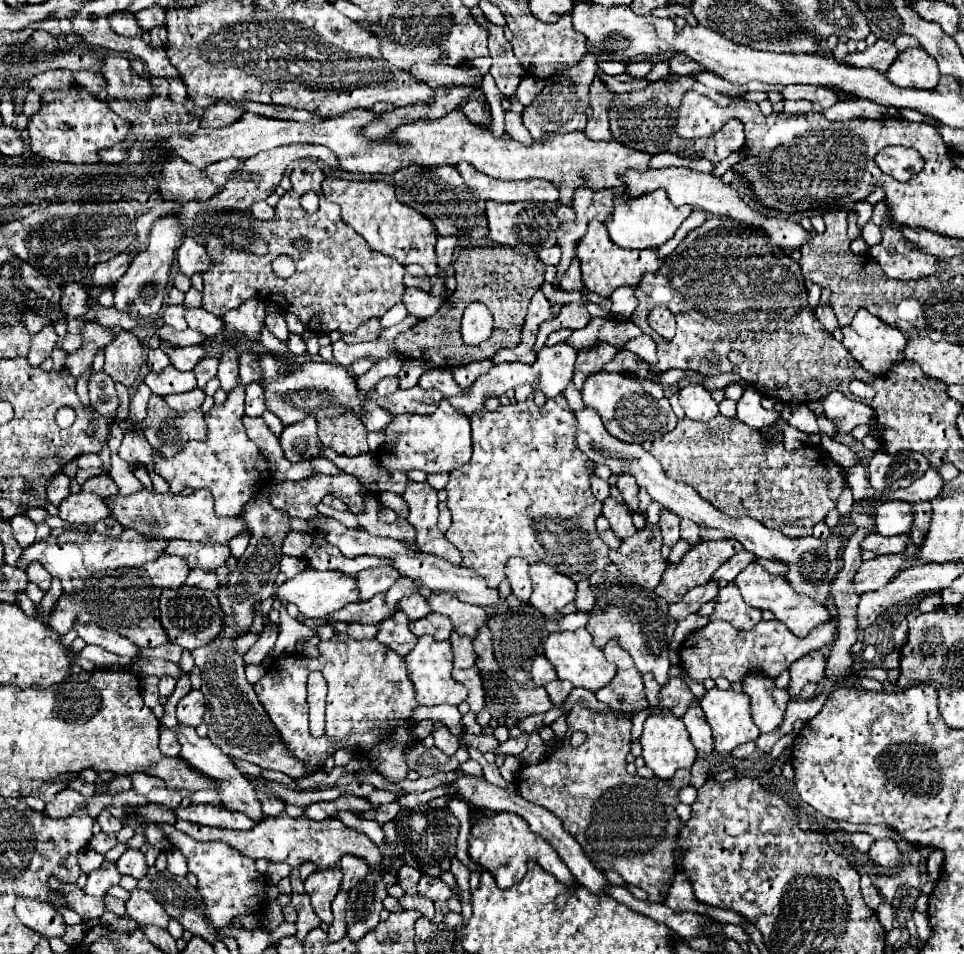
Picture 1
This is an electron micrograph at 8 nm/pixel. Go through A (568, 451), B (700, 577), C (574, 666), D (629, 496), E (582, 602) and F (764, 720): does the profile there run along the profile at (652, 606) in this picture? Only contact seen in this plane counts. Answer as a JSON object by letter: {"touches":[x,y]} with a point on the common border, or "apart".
{"A":{"touches":[599,569]},"B":{"touches":[661,597]},"C":{"touches":[592,638]},"D":"apart","E":{"touches":[593,595]},"F":"apart"}

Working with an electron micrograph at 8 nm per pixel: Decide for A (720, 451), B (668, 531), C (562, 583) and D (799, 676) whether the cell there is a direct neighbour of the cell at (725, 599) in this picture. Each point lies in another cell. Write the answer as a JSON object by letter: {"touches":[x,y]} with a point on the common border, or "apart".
{"A":"apart","B":"apart","C":"apart","D":"apart"}

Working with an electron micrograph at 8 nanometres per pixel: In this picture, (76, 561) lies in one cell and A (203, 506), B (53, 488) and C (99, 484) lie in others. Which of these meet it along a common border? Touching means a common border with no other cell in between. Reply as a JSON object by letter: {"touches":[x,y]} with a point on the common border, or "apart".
{"A":{"touches":[145,534]},"B":"apart","C":"apart"}

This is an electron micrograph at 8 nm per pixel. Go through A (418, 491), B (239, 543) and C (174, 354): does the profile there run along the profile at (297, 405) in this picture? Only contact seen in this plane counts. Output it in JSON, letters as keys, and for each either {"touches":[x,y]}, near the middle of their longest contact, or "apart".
{"A":"apart","B":"apart","C":"apart"}

